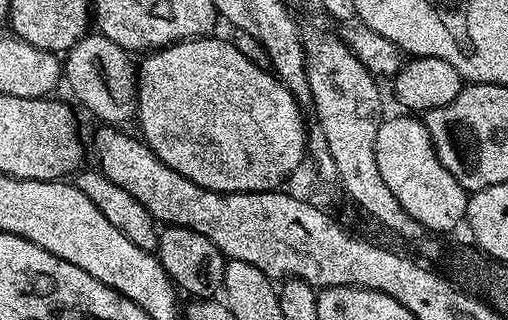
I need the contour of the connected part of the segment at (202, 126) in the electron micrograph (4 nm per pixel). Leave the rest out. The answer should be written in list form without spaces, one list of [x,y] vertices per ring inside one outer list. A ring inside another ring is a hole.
[[[212,35],[199,36],[195,40],[180,40],[177,44],[169,44],[166,48],[150,51],[145,60],[137,68],[137,110],[135,124],[141,127],[140,139],[170,168],[183,178],[195,182],[199,187],[216,192],[271,192],[282,187],[281,184],[301,164],[301,159],[307,156],[307,127],[301,117],[302,105],[297,103],[291,90],[278,80],[272,71],[260,68],[239,52],[228,39],[213,40]]]

